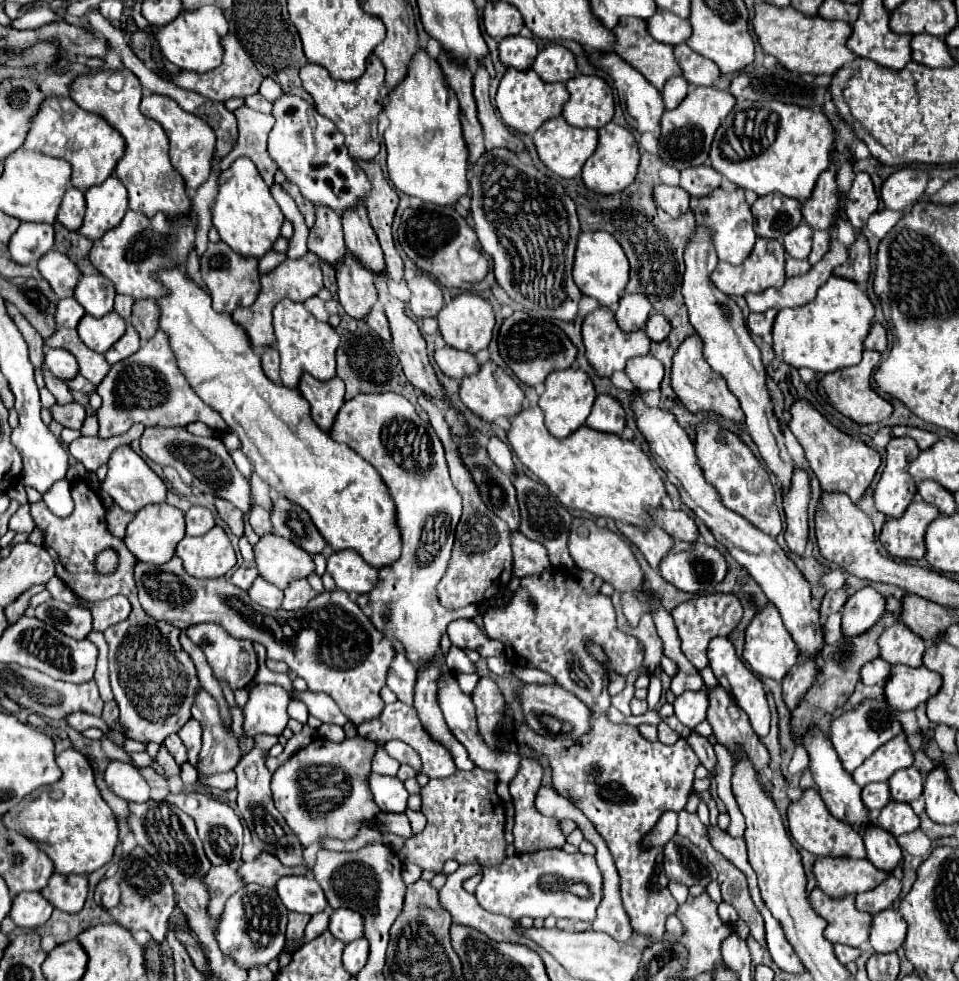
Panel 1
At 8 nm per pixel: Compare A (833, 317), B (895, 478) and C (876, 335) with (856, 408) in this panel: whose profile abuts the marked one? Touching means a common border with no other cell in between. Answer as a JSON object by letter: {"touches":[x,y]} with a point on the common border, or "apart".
{"A":{"touches":[847,365]},"B":"apart","C":{"touches":[874,350]}}

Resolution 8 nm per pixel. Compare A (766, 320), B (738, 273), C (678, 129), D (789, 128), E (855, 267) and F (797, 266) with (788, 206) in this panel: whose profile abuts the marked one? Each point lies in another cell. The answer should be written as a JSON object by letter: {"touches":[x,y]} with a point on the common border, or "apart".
{"A":"apart","B":{"touches":[769,238]},"C":"apart","D":{"touches":[788,196]},"E":"apart","F":"apart"}

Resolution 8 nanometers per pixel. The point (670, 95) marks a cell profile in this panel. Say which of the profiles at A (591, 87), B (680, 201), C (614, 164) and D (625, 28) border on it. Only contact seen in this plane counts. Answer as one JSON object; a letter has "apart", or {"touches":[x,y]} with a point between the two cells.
{"A":"apart","B":"apart","C":"apart","D":{"touches":[668,78]}}

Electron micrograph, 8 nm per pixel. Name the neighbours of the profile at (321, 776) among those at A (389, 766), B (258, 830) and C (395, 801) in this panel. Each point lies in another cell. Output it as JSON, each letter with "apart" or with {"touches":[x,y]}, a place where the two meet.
{"A":{"touches":[372,758]},"B":{"touches":[282,814]},"C":{"touches":[372,793]}}

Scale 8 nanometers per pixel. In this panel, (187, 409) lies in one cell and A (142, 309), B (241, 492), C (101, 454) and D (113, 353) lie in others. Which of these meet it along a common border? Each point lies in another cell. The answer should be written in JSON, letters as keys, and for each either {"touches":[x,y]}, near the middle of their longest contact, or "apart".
{"A":{"touches":[151,337]},"B":{"touches":[165,427]},"C":{"touches":[121,433]},"D":{"touches":[127,357]}}

